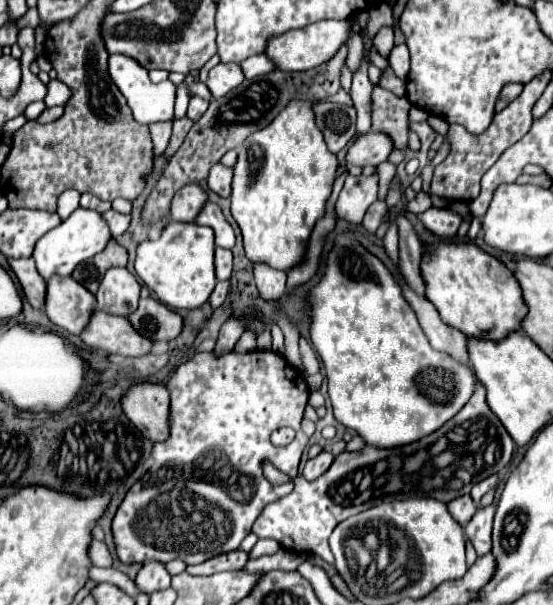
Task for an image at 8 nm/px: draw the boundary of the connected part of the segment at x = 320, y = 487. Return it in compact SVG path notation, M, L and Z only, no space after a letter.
M477 381L469 403L455 415L455 419L445 423L445 427L433 435L395 449L363 447L355 453L343 451L319 479L307 481L299 475L295 479L295 489L275 503L269 503L253 523L251 531L257 537L279 541L279 545L289 551L309 551L333 565L329 535L345 517L357 515L385 501L401 501L407 497L433 497L449 503L467 495L475 483L499 473L509 463L513 447L513 439L487 407L485 389Z

